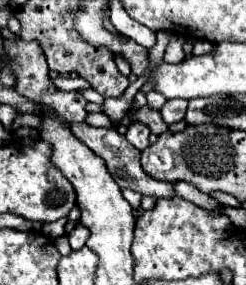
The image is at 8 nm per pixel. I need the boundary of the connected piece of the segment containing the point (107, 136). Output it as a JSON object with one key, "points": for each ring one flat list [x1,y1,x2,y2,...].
{"points":[[73,122,67,126,89,150,93,150,99,158,105,160,107,164,107,170,109,174,113,176,113,180,121,186,121,188,131,188,143,196,155,196,155,198,173,198,175,196,175,188,171,182,159,182,151,176,147,176,143,170,141,170,141,164,139,164,139,158,141,158,141,152,135,150,127,138,123,134,117,132,117,128,93,128,89,126,87,122]]}

